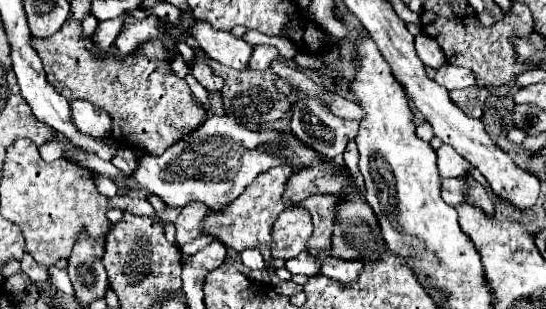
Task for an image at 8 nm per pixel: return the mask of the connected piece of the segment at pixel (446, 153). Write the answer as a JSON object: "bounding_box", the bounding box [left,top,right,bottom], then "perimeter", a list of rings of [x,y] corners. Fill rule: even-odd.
{"bounding_box":[436,143,466,179],"perimeter":[[[442,143],[440,149],[436,151],[436,155],[437,167],[441,179],[466,175],[466,159],[462,159],[450,145]]]}

